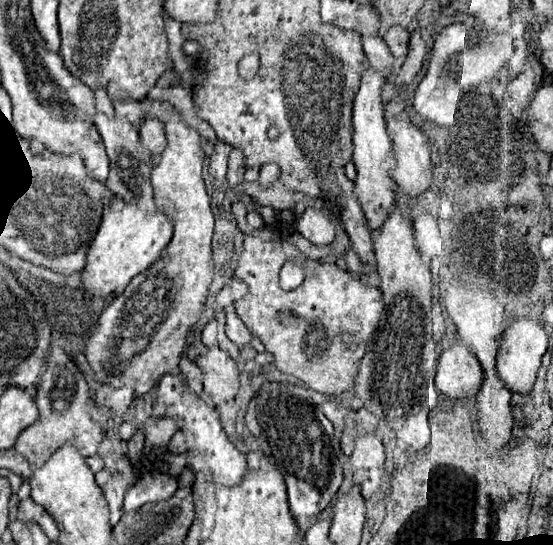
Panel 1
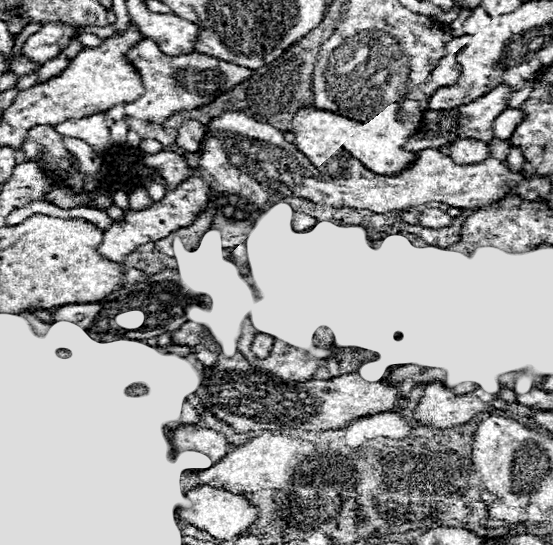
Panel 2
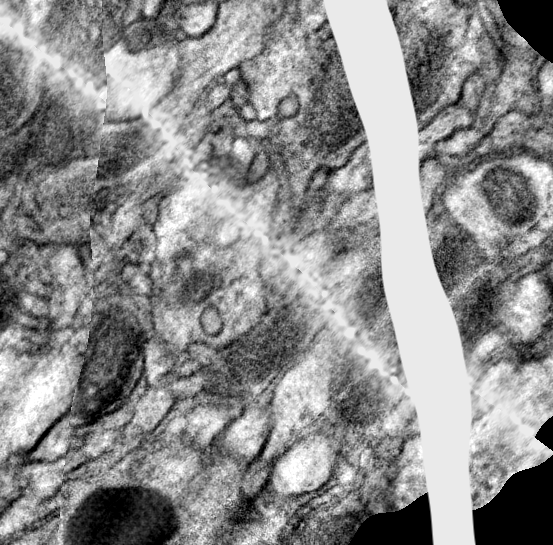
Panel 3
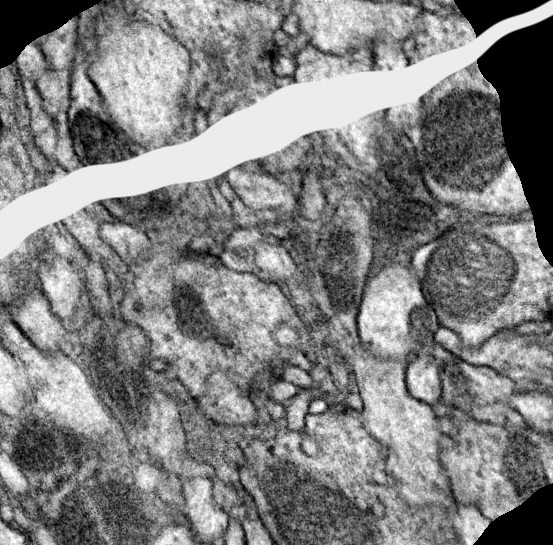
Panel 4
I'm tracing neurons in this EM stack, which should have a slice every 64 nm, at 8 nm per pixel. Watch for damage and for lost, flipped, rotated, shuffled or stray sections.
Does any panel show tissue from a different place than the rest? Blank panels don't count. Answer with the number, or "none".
none

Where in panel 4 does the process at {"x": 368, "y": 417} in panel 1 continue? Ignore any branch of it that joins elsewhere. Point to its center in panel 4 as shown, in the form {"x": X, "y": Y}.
{"x": 96, "y": 281}

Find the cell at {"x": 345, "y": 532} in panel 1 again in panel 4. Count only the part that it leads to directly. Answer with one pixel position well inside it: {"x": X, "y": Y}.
{"x": 58, "y": 148}

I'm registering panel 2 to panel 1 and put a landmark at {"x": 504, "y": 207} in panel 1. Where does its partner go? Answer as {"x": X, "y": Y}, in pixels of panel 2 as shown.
{"x": 356, "y": 497}

